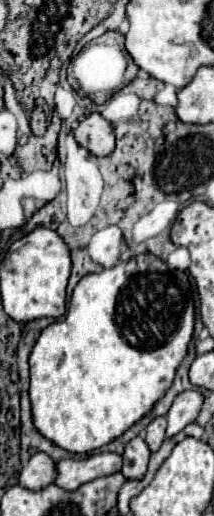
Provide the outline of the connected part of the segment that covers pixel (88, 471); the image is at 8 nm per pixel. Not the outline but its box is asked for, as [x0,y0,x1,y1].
[54,452,122,490]

